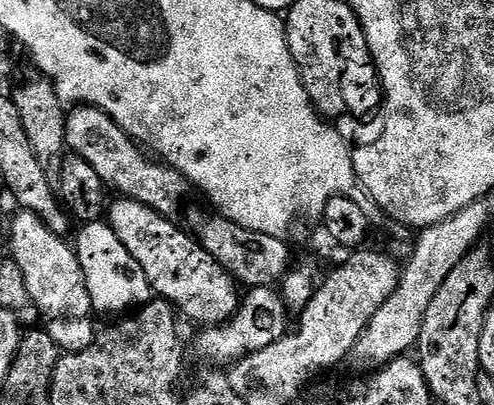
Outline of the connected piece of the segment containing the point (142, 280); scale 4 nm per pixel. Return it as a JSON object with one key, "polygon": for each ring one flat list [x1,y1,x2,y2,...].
{"polygon":[[104,220,91,221,82,224,80,228,75,248,79,267,83,267,83,279,91,295,94,314,125,315,154,300,155,294,147,283,147,275,143,275,143,267,139,267,135,259,131,259,131,251,127,251,127,247,119,243,119,235,115,235,115,231,108,223]]}

